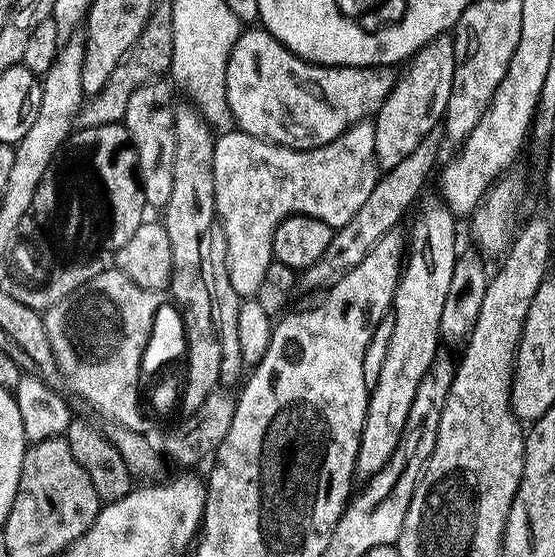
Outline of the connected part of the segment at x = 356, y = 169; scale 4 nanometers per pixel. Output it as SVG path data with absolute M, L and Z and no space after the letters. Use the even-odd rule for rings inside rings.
M365 119L332 142L308 150L288 149L241 131L224 131L216 137L216 215L226 231L230 283L240 298L255 298L262 275L274 259L272 240L278 223L299 215L322 219L333 230L341 229L370 199L370 191L382 176L374 151L374 129L375 124Z

